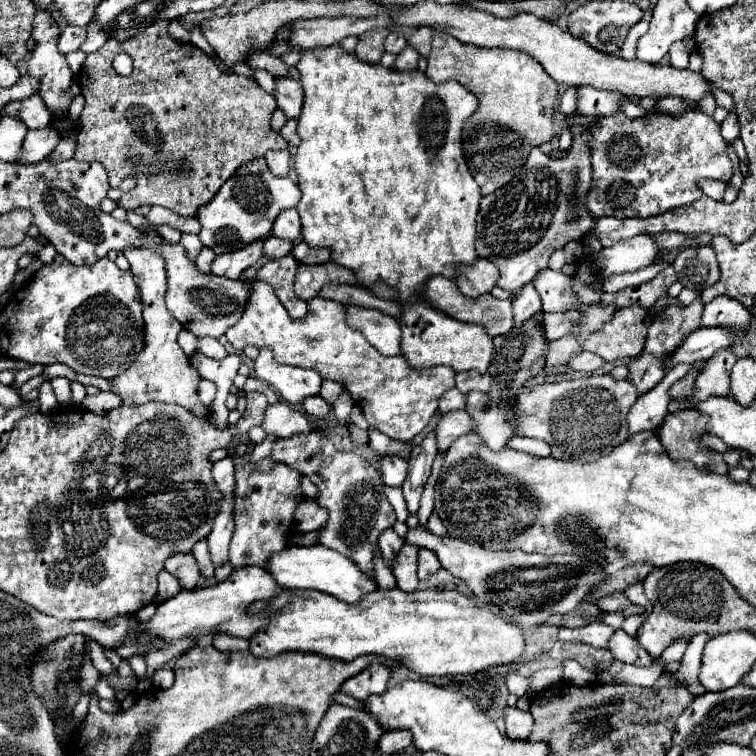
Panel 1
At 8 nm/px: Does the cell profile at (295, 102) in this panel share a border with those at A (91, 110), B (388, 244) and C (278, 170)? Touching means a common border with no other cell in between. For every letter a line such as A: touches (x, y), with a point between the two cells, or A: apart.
A: touches (275, 101)
B: touches (302, 98)
C: apart

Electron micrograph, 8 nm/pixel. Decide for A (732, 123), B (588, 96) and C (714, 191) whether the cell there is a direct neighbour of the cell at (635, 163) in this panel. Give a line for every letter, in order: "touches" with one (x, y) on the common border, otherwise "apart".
A: touches (721, 134)
B: touches (610, 115)
C: touches (710, 178)

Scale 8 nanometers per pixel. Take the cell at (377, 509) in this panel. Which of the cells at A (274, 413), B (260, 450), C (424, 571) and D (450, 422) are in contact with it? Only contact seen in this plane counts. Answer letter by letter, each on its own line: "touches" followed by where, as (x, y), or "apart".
A: touches (300, 434)
B: touches (273, 447)
C: apart
D: apart

